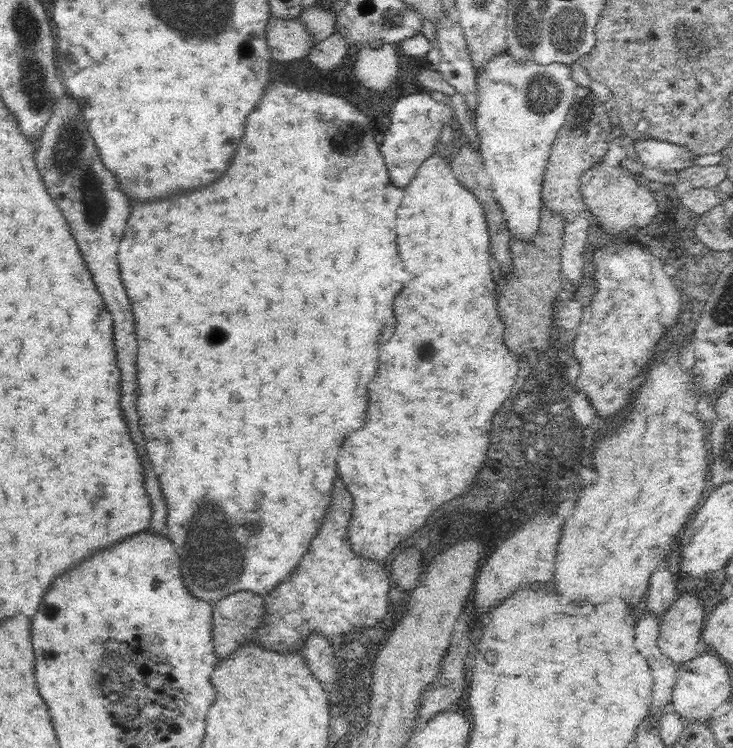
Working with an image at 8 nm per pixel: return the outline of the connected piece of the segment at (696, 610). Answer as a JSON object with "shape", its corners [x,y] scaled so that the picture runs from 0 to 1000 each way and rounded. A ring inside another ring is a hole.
{"shape":[[[928,793],[899,826],[899,870],[920,888],[933,888],[955,876],[962,828],[958,805],[944,793]]]}

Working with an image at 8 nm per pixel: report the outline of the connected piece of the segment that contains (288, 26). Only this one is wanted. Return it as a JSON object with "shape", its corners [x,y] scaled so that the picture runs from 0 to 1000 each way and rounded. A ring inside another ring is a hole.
{"shape":[[[370,21],[363,41],[370,78],[379,83],[398,83],[419,75],[428,61],[416,32],[405,24]]]}

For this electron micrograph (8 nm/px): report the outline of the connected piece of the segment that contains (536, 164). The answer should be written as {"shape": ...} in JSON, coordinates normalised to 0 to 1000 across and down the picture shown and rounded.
{"shape":[[[683,70],[667,86],[651,95],[653,138],[645,150],[645,160],[653,176],[655,203],[662,229],[671,239],[671,259],[679,269],[697,318],[726,321],[734,310],[738,278],[738,251],[754,190],[771,164],[776,144],[783,136],[787,114],[778,102],[779,88],[757,83],[739,87],[719,80],[707,83],[694,70]]]}

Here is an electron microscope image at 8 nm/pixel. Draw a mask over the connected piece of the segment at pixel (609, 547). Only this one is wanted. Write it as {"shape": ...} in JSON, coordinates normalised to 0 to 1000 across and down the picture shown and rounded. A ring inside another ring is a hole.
{"shape":[[[917,460],[911,465],[909,479],[903,481],[892,481],[892,489],[887,492],[887,500],[881,500],[881,511],[873,516],[870,527],[868,527],[868,535],[861,537],[862,543],[857,545],[859,556],[854,559],[854,564],[843,572],[840,580],[832,580],[832,586],[827,586],[827,578],[824,583],[813,583],[813,602],[810,602],[810,612],[804,610],[802,622],[813,631],[812,636],[816,636],[816,644],[801,648],[791,659],[791,667],[784,671],[783,686],[767,701],[764,725],[761,726],[761,741],[759,741],[759,789],[764,797],[769,799],[780,799],[786,805],[791,805],[794,810],[799,807],[813,807],[824,802],[824,797],[829,794],[832,799],[846,799],[851,807],[868,807],[873,805],[879,797],[881,797],[881,789],[884,789],[884,781],[887,781],[887,770],[889,765],[898,759],[898,751],[903,751],[911,741],[914,741],[914,730],[920,722],[920,715],[925,714],[935,701],[939,699],[939,690],[952,678],[952,671],[958,666],[958,658],[963,652],[963,636],[966,638],[966,628],[969,622],[969,607],[960,599],[960,586],[963,583],[963,575],[955,563],[951,552],[950,539],[955,533],[951,527],[951,516],[945,511],[945,500],[943,493],[930,493],[929,468],[933,463]]]}

